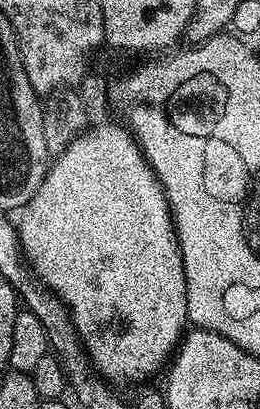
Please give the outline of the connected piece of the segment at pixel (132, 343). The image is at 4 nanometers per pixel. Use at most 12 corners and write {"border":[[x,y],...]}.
{"border":[[121,122],[87,126],[17,220],[103,380],[188,327],[170,202]]}

